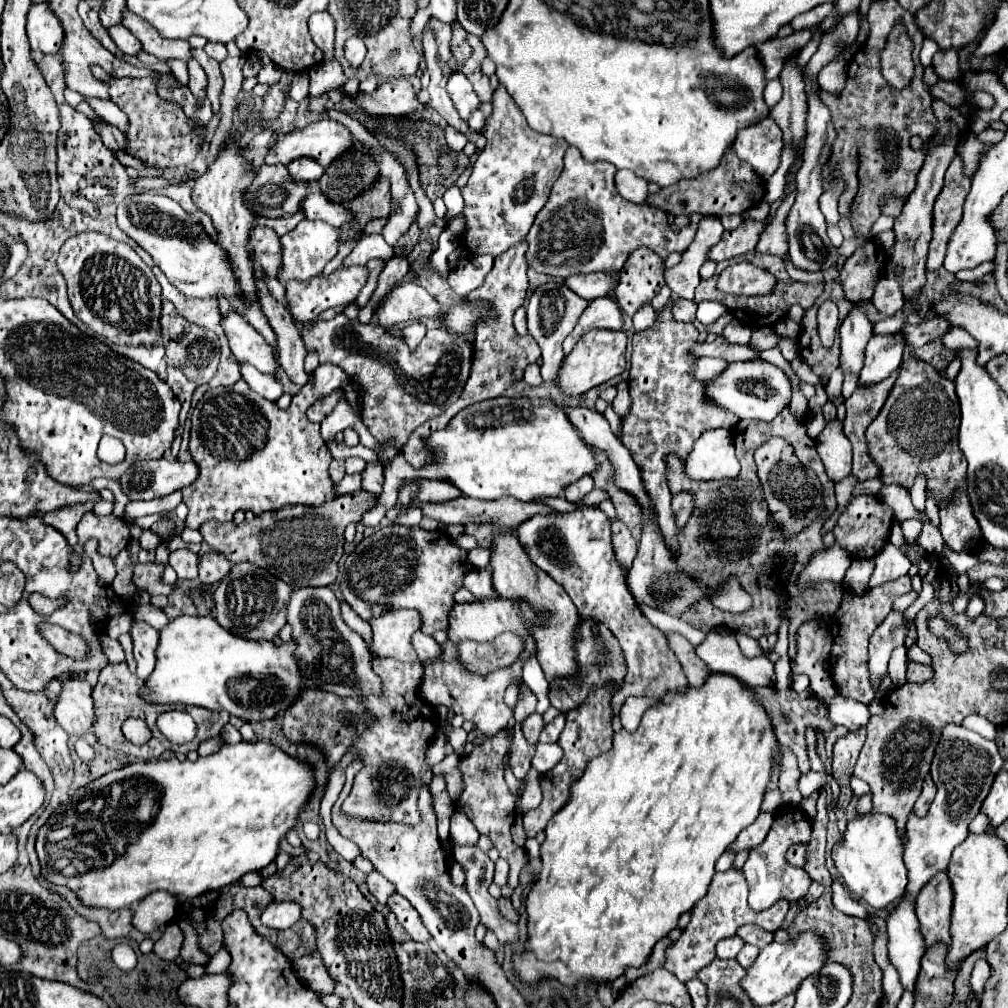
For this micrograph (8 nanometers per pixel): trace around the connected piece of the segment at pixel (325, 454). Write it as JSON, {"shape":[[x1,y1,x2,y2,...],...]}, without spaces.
{"shape":[[320,364,314,370,314,382,302,386,302,390,292,398,290,408,282,410,274,402,262,398,252,392,246,380,238,380,226,388,208,390,202,400,196,404,192,412,192,432,190,432,190,454,196,462,200,474,188,488,182,490,184,504,188,506,186,528,200,528,206,520,222,520,230,522,236,510,252,510,254,514,262,514,268,510,278,510,288,504,310,504,318,506,326,500,334,500,334,482,328,476,328,466,332,462,332,454,328,452,322,436,320,424,312,424,306,418,306,410,322,396,330,394,334,388,342,388,348,384,346,372,336,364]]}

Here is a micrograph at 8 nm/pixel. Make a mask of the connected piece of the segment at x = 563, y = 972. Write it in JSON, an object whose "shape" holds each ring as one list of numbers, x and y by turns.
{"shape":[[712,674,702,688,688,688,684,694,666,694,660,704,648,708,642,716,642,722,636,732,620,730,614,734,614,742,610,752,590,760,582,778,572,788,572,798,562,812,558,812,550,824,546,826,546,840,540,848,540,872,536,882,532,884,526,896,526,914,528,914,528,938,522,952,514,952,512,964,514,974,530,984,536,986,542,980,558,980,564,986,576,988,580,982,584,984,612,984,616,978,624,974,628,966,640,968,648,962,654,944,668,936,672,928,678,926,678,920,684,912,694,908,694,904,706,896,708,886,714,876,714,864,726,850,726,846,746,828,752,824,760,814,760,804,764,790,770,780,770,768,774,762,774,744,776,736,770,728,770,720,766,720,766,712,758,708,756,696,744,688,736,678,726,674]]}

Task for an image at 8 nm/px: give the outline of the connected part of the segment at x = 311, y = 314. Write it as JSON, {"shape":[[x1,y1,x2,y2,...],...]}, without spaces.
{"shape":[[352,266,352,268,340,268,332,276,318,276,318,280,312,280,312,284,298,284,296,280,290,280,284,284,286,288,286,300,288,300,288,312,294,320,294,324,304,324,308,320,316,320,320,312,326,308,334,308,340,304,350,304,362,290,362,286,368,280,366,266]]}

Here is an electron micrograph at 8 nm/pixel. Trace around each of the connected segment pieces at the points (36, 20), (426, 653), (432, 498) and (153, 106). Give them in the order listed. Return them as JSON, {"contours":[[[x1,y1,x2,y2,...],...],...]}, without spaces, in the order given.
{"contours":[[[34,4,28,12,28,40,30,48,42,54,56,54,62,46,62,26,46,4]],[[416,632,412,636,412,646,414,646,418,658,422,658,424,662,432,660,434,656,438,656,438,652,442,652,440,646,438,646,438,642,432,636,426,636,424,632]],[[416,480,420,486,420,494,416,496,422,502,448,502,454,498,460,498,456,488,450,488,450,484,442,484,442,480]],[[90,66,96,80,108,84,110,100,128,116,130,128,126,130,126,152,144,160,150,168,166,170,188,164,196,158,202,144,202,128,192,122,182,106,158,96,158,78,112,78,100,66]]]}

